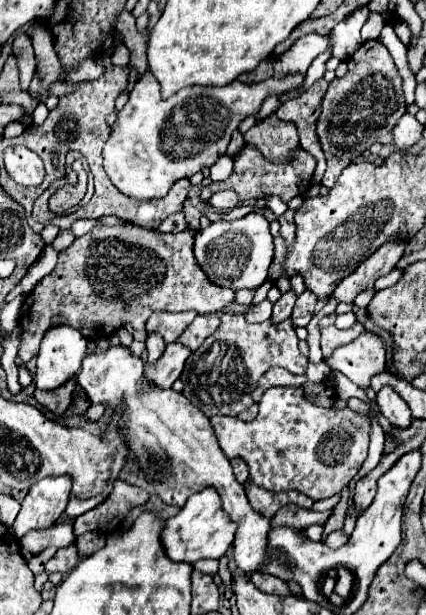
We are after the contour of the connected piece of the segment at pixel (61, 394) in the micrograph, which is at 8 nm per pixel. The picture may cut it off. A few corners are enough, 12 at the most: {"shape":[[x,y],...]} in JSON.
{"shape":[[74,379],[54,391],[34,391],[42,407],[62,415],[72,401]]}

